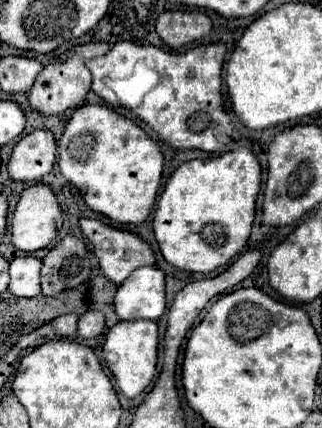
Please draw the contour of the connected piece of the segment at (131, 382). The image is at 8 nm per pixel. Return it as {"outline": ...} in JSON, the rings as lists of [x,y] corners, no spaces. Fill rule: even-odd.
{"outline":[[[119,321],[109,329],[103,345],[103,359],[111,369],[117,387],[125,397],[135,399],[141,395],[155,375],[157,365],[157,349],[159,349],[159,329],[157,321]]]}

